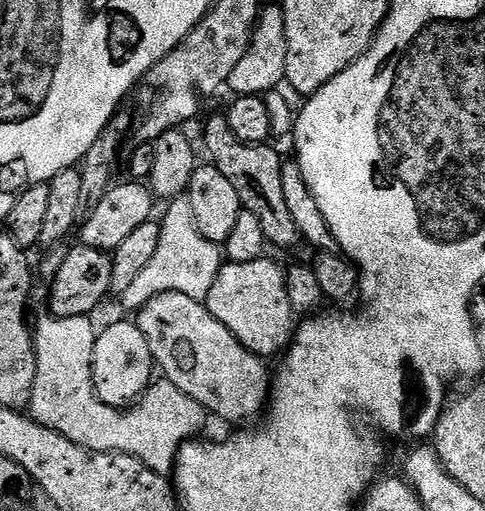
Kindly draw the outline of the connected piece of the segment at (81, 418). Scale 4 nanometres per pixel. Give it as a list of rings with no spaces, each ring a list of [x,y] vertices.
[[[46,315],[35,324],[33,343],[36,349],[35,381],[28,406],[29,416],[44,428],[54,429],[68,440],[88,451],[133,455],[159,475],[169,476],[175,470],[177,453],[187,441],[193,440],[206,425],[208,414],[204,406],[187,397],[172,382],[158,379],[150,383],[144,394],[127,409],[106,406],[93,389],[92,363],[97,332],[89,316],[58,318]]]

